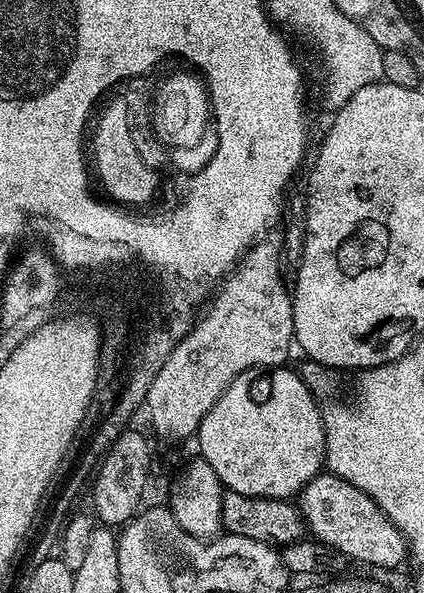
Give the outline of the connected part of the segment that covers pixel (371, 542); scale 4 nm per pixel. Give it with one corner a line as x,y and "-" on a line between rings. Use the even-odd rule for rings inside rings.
322,470
317,473
315,478
311,478
311,482
307,482
305,488
301,489
299,507
308,535
312,539
326,544
329,548
339,550
343,555
348,556
350,561
357,563
358,560
361,564
374,564
377,568
397,568
404,560
406,563
405,535
394,526
391,518
387,518
387,514
383,514
383,510
373,499
367,494
363,494
363,490
359,490
359,486
351,486
351,482
333,475
328,470

